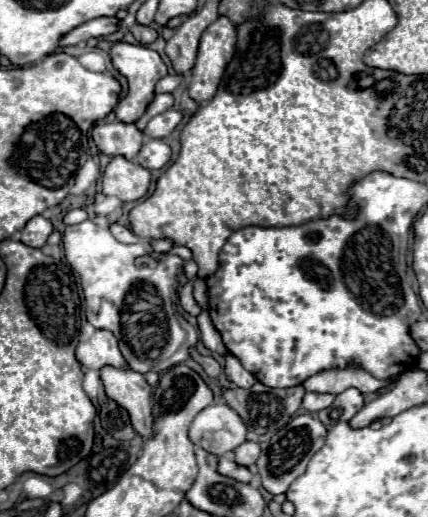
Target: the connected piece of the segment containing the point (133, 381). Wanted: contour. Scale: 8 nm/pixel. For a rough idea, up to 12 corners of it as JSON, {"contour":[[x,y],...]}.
{"contour":[[101,367],[105,393],[151,437],[151,387],[141,373]]}

